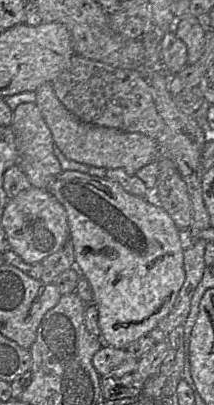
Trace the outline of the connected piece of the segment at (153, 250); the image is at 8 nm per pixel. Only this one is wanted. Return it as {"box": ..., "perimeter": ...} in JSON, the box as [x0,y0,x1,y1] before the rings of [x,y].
{"box":[45,171,193,349],"perimeter":[[[62,171],[61,174],[45,189],[52,194],[65,208],[68,218],[70,240],[75,252],[75,267],[91,285],[93,293],[93,303],[98,309],[98,325],[101,331],[100,341],[103,346],[111,346],[116,349],[126,349],[136,340],[148,336],[157,328],[159,322],[163,320],[173,309],[179,291],[185,281],[184,251],[185,246],[189,246],[193,241],[189,232],[181,232],[175,225],[170,215],[160,206],[149,203],[145,198],[134,196],[126,192],[118,183],[106,178],[92,176],[78,171]]]}

